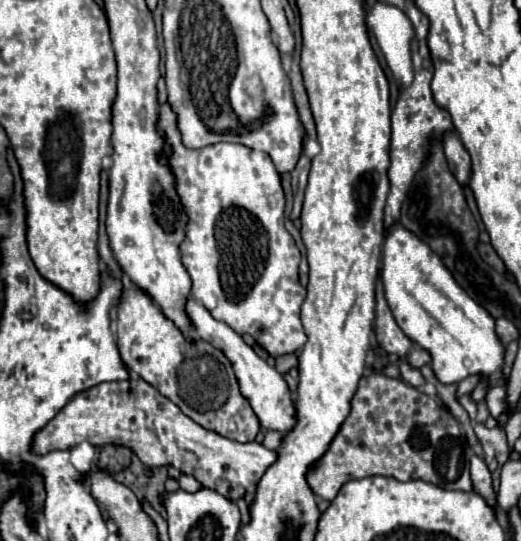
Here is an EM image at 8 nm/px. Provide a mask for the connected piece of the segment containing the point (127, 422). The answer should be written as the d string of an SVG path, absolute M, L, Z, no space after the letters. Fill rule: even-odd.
M123 380L123 382L103 382L99 386L93 386L85 392L75 394L69 404L41 430L35 434L33 450L37 454L47 454L51 450L67 450L73 448L79 442L91 442L93 446L103 444L121 444L131 448L139 460L147 466L175 466L177 470L185 474L193 474L205 488L217 490L219 494L237 500L245 494L253 494L259 478L263 472L277 460L277 452L267 450L263 444L257 442L233 442L229 438L223 438L215 432L209 432L195 424L191 418L187 418L169 398L159 394L151 384L143 380Z

